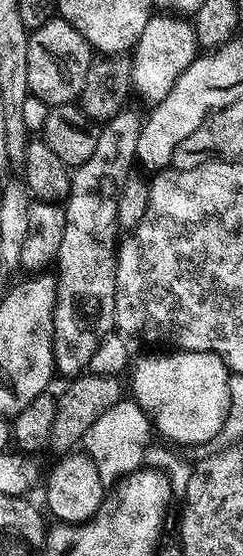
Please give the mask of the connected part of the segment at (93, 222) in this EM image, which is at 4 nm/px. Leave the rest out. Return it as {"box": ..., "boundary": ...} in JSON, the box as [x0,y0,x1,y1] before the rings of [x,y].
{"box":[52,110,141,378],"boundary":[[[131,110],[103,121],[96,134],[94,154],[70,172],[72,181],[63,205],[66,231],[62,233],[58,257],[60,272],[52,339],[55,371],[67,378],[75,378],[87,369],[94,350],[98,350],[98,342],[116,328],[116,197],[132,176],[141,123],[141,113]]]}

